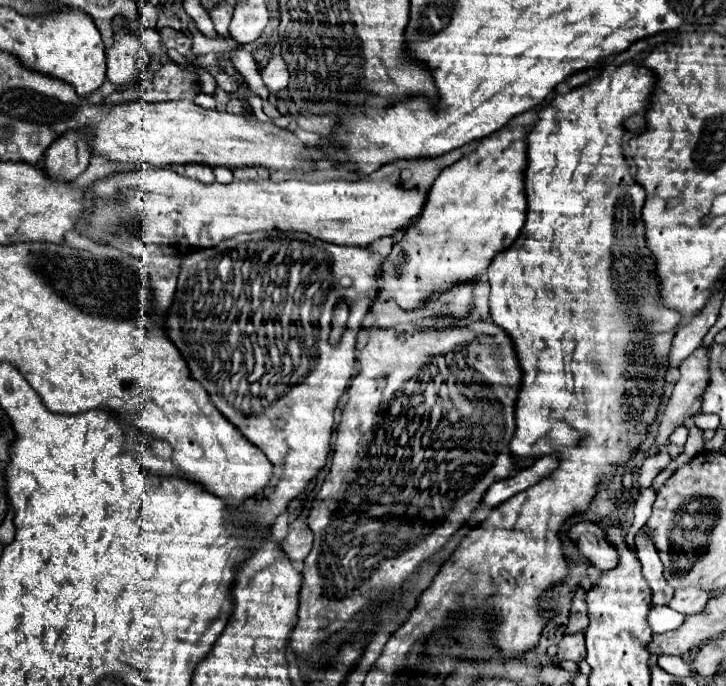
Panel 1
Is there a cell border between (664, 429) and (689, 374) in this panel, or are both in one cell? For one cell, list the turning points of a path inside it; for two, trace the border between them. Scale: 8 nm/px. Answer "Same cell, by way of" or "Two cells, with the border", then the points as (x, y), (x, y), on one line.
Same cell, by way of (681, 402)

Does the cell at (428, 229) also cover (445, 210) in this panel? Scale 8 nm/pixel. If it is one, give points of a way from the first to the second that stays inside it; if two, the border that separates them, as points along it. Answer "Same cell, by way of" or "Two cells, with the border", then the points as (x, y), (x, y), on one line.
Same cell, by way of (441, 219)

